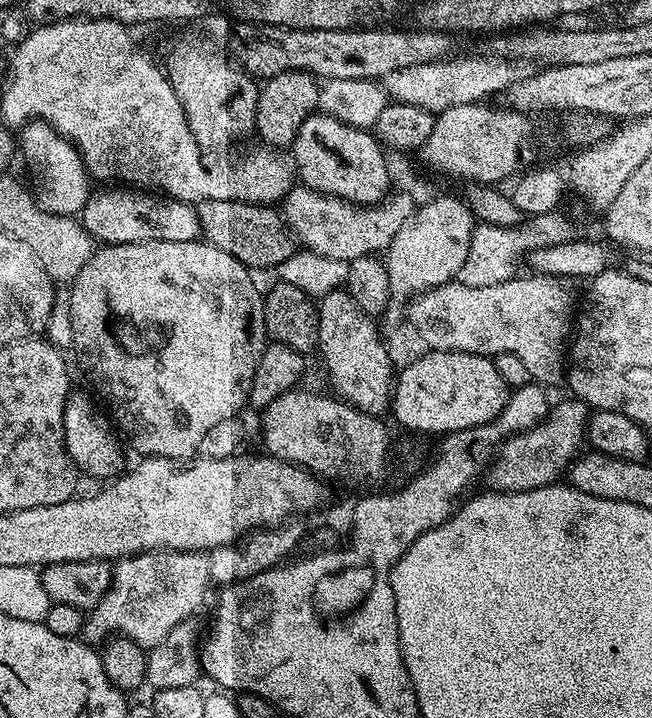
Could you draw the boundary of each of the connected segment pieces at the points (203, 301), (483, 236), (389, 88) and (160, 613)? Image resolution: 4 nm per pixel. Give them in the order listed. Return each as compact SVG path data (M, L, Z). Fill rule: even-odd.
M197 238L197 239L194 239L194 240L187 240L187 241L186 241L186 242L162 242L162 241L161 241L161 240L155 240L155 241L154 241L154 242L134 242L134 243L133 243L133 244L109 244L109 245L107 245L107 246L100 246L100 247L97 247L97 248L96 248L96 249L95 249L95 251L93 251L93 253L92 253L92 255L91 255L91 256L90 256L90 258L89 258L89 260L88 260L88 261L86 261L86 263L85 263L85 265L84 265L84 266L82 266L82 270L79 270L79 271L78 271L78 274L77 274L77 276L76 276L76 279L75 279L75 280L73 280L73 281L72 281L72 283L71 283L71 285L70 285L70 291L69 291L69 292L68 292L68 301L69 301L69 302L70 302L70 322L71 322L71 323L72 323L72 324L73 324L73 325L74 325L74 342L73 342L73 343L72 343L72 348L73 348L73 349L74 349L74 353L75 353L75 352L76 352L76 356L77 356L77 358L78 358L78 359L80 359L80 368L81 368L81 370L82 370L82 371L84 371L84 372L85 372L85 374L86 374L86 375L88 375L88 380L89 380L89 382L90 382L90 383L92 383L92 388L93 388L93 389L92 389L92 388L91 388L91 391L92 391L92 392L93 392L93 393L95 393L95 395L96 395L96 396L97 396L97 397L99 397L99 399L100 399L100 400L101 400L101 401L103 401L103 400L102 400L102 399L104 399L104 400L105 400L105 402L106 402L106 403L108 403L108 404L109 404L109 406L110 406L110 407L112 407L112 412L111 412L111 411L110 411L110 416L111 416L111 419L112 419L112 420L113 420L113 421L114 421L114 424L115 424L115 427L116 427L116 428L117 428L117 429L119 429L119 431L120 431L120 432L121 432L121 433L123 433L123 435L124 435L124 436L125 436L125 437L126 437L126 440L127 440L127 436L126 436L126 435L128 435L128 440L129 440L129 441L128 441L128 440L127 440L127 443L128 443L128 444L129 444L129 445L130 445L130 448L131 448L131 444L130 444L130 443L132 443L132 448L133 448L133 450L134 450L134 451L136 451L136 452L140 452L140 453L139 453L139 455L140 455L140 456L141 456L141 457L145 457L145 456L161 456L161 457L162 457L162 458L170 458L170 459L171 459L171 460L190 460L190 459L193 459L193 457L195 457L195 456L196 456L196 455L197 455L197 453L199 453L199 450L200 450L200 443L201 443L201 442L202 442L202 434L206 434L206 430L210 430L210 426L214 426L214 422L222 422L222 418L230 418L230 417L231 417L231 416L240 416L240 415L241 415L241 412L242 412L242 410L240 410L240 407L242 407L242 406L243 406L243 407L245 407L245 405L247 405L247 404L248 404L248 391L249 391L249 390L250 390L250 386L251 386L251 385L252 385L252 379L253 379L253 378L254 378L254 370L255 370L255 369L256 369L256 367L257 367L257 366L258 366L258 358L259 358L259 357L260 357L260 355L261 355L261 354L262 354L262 350L263 350L263 349L264 349L264 346L265 346L265 343L266 343L266 333L265 333L265 331L264 331L264 297L263 297L263 295L262 295L262 292L261 292L261 289L259 289L259 290L258 290L258 289L256 289L256 284L255 284L255 282L254 282L254 281L252 281L252 276L253 276L253 273L252 273L252 272L251 272L251 271L250 271L250 270L249 270L249 269L248 269L248 267L247 267L247 266L246 266L246 265L245 265L245 264L243 264L243 263L242 263L242 262L238 262L238 258L234 258L234 257L233 257L233 256L231 256L231 255L230 255L230 254L226 254L226 250L218 250L218 246L214 246L214 245L213 245L213 244L209 244L209 243L207 243L207 242L205 242L205 241L204 241L204 240L203 240L203 239L200 239L200 238Z
M556 210L537 212L525 217L520 224L512 227L490 226L479 223L472 232L470 246L467 248L466 260L459 268L457 281L466 286L481 288L494 286L515 277L519 258L542 246L564 245L572 241L572 232L564 224L556 224Z
M456 56L426 62L422 66L406 66L394 74L383 77L384 91L392 100L410 102L410 106L422 106L422 110L439 114L450 106L478 104L494 92L503 93L514 82L531 76L534 68L522 60L509 60L507 56Z
M157 550L139 552L136 556L126 556L123 560L115 561L112 569L112 586L100 599L100 605L87 613L83 639L93 646L100 646L105 640L118 635L130 638L145 650L156 648L164 641L166 634L170 634L170 630L178 626L178 622L193 619L197 615L195 612L203 606L204 599L208 596L211 578L208 557L203 552Z

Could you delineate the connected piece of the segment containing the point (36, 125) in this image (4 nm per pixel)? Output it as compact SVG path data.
M39 118L29 119L19 129L20 148L24 151L24 160L32 167L32 184L36 204L42 210L59 216L75 217L83 213L84 203L90 195L90 177L84 171L84 160L75 146L55 128Z

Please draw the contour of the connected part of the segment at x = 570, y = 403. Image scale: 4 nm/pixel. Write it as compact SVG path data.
M567 398L568 400L564 400L561 404L553 403L551 405L550 411L547 416L544 417L543 420L540 421L539 424L533 426L533 428L528 429L526 432L518 432L515 436L511 436L509 440L504 441L503 444L500 445L494 459L491 461L490 467L486 472L486 480L488 476L488 485L487 487L491 489L493 492L525 492L526 490L534 490L535 488L541 488L542 486L546 486L547 484L555 484L557 481L561 479L560 471L567 469L569 465L571 465L572 461L576 459L577 456L581 455L582 449L586 444L586 429L588 427L588 418L590 415L590 409L587 404L582 400L577 400L575 398Z

